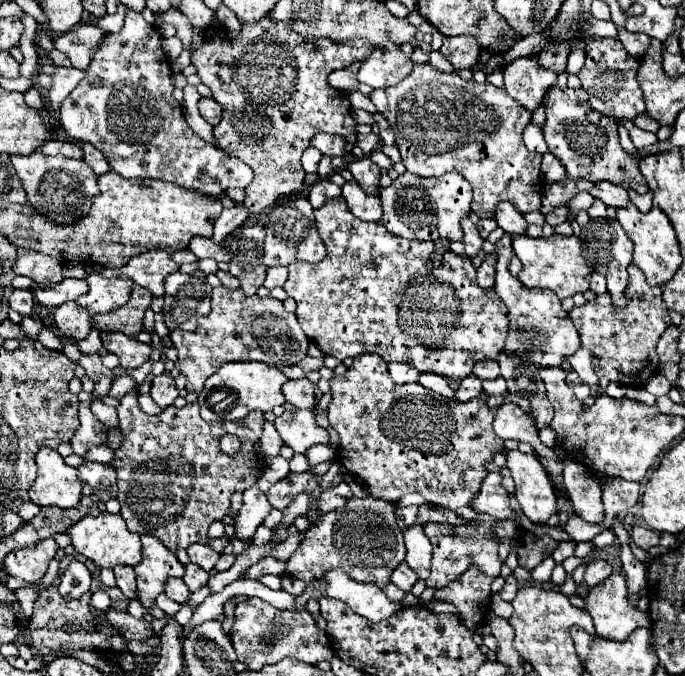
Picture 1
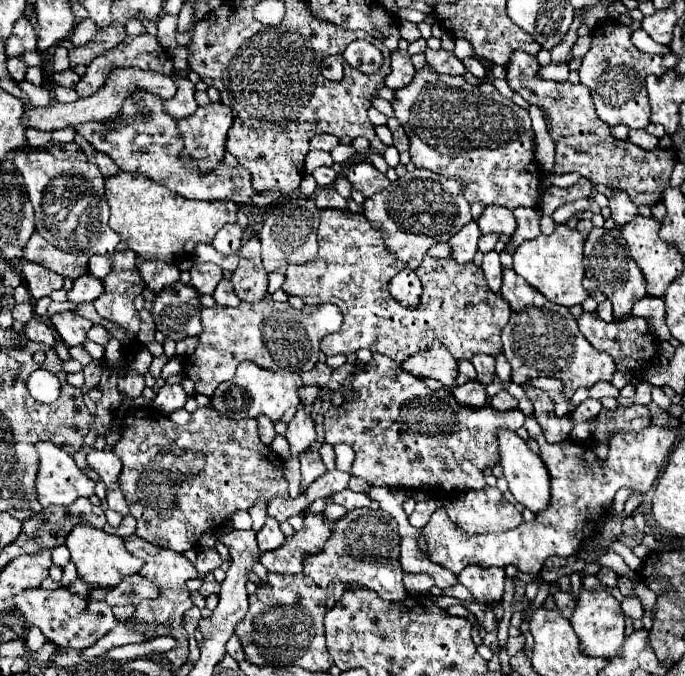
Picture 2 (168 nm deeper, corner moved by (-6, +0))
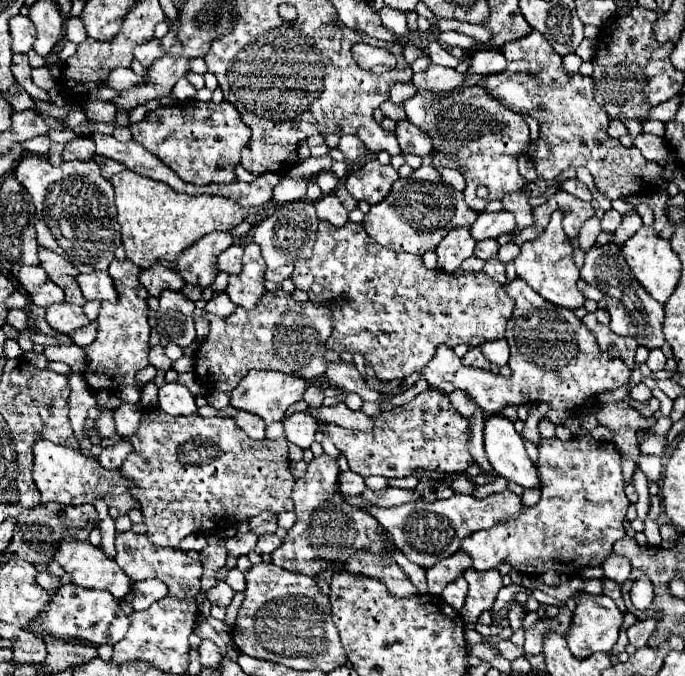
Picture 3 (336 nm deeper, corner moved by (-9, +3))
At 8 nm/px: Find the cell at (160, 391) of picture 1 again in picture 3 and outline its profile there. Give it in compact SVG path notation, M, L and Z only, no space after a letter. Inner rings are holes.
M178 382L164 384L160 388L158 402L160 402L160 410L164 410L170 416L188 416L188 414L196 412L194 396L190 394L190 390L186 386L182 386Z

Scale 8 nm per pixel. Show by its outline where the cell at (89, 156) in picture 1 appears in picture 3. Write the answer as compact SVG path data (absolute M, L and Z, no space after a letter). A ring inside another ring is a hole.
M94 156L94 162L100 166L100 170L102 170L102 176L106 176L108 180L116 174L116 172L122 172L124 170L124 166L120 164L120 162L116 162L116 160L110 160L110 158L106 158L106 156Z

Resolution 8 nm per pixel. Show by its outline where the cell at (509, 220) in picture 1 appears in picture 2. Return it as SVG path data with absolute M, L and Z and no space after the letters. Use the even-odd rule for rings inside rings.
M491 205L485 207L485 211L481 213L481 217L477 219L477 225L481 229L481 233L505 233L505 235L513 235L517 223L513 217L513 211L507 207L499 207L499 205Z

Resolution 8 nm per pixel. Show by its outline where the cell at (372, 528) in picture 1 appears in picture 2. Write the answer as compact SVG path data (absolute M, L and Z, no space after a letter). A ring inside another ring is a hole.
M353 509L343 519L335 521L335 529L325 543L325 549L305 559L303 573L309 575L317 587L329 587L331 583L359 583L385 601L403 601L407 591L399 565L399 543L401 537L395 519L387 517L381 509Z

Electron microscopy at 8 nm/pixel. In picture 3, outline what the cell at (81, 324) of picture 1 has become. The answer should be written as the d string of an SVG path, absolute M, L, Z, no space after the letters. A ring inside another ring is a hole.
M68 302L48 306L46 320L56 334L72 334L90 322L80 306L68 304Z

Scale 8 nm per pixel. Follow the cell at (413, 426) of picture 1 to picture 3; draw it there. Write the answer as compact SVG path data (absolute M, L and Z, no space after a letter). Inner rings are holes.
M428 388L412 402L372 416L372 430L348 430L334 422L326 422L326 436L348 458L350 470L360 476L404 478L414 470L424 468L438 474L460 474L474 464L468 442L472 438L470 422L458 416L444 392Z

